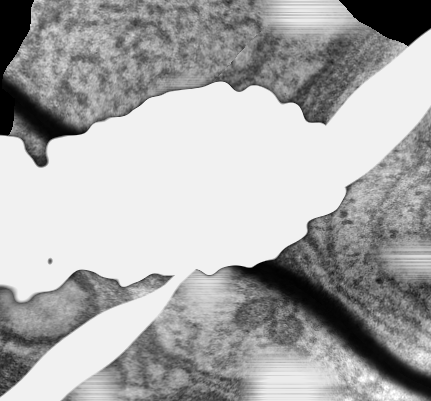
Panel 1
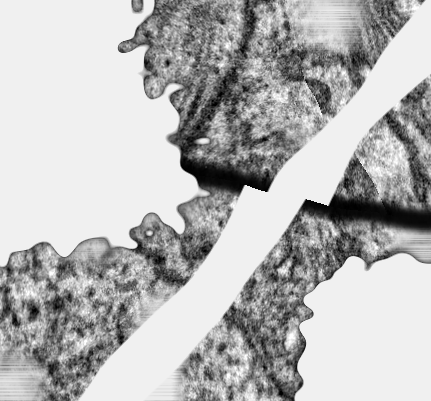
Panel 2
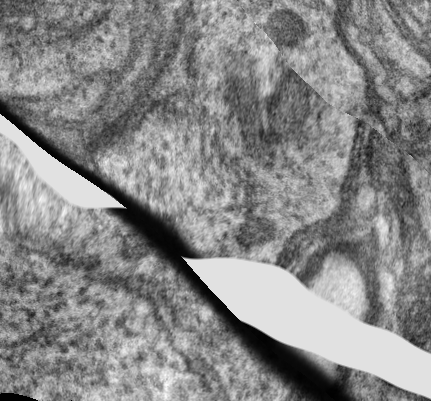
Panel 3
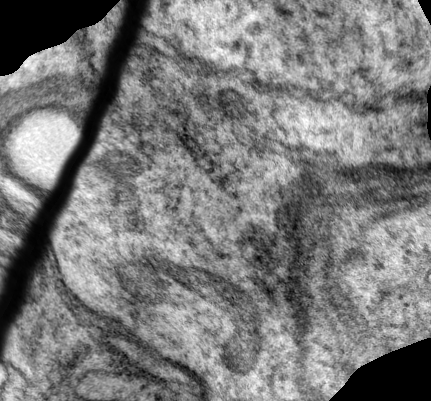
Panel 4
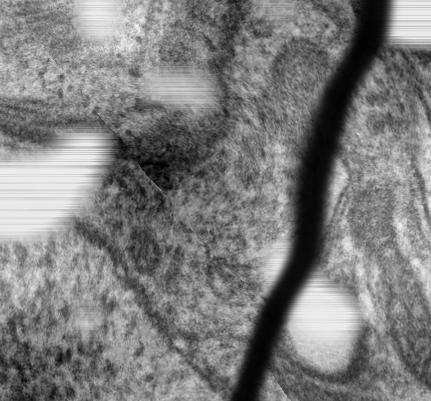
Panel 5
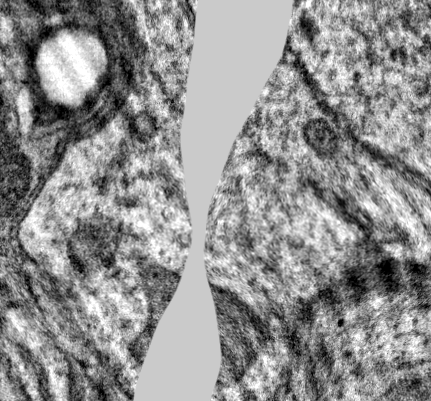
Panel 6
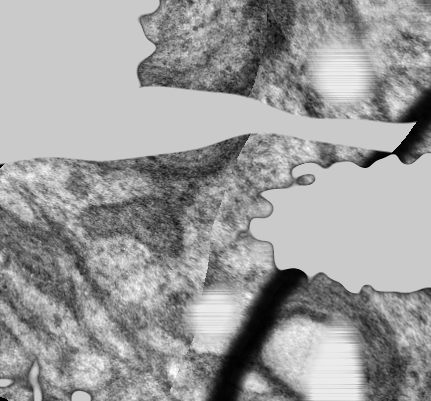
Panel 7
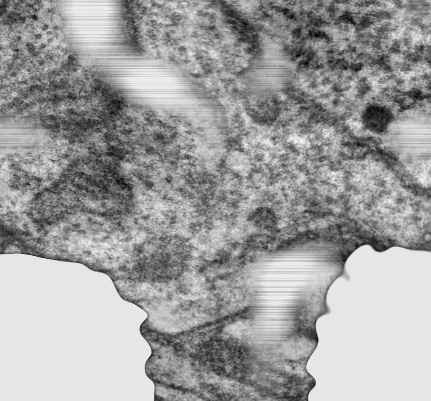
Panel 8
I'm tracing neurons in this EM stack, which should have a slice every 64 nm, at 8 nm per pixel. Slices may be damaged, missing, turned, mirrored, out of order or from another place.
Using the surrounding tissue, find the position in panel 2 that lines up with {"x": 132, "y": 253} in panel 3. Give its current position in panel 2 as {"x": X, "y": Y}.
{"x": 188, "y": 257}

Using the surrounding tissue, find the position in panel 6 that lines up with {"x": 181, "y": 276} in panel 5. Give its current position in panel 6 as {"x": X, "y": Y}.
{"x": 282, "y": 115}

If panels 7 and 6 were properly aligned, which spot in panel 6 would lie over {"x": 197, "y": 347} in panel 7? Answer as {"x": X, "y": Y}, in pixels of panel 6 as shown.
{"x": 24, "y": 226}

